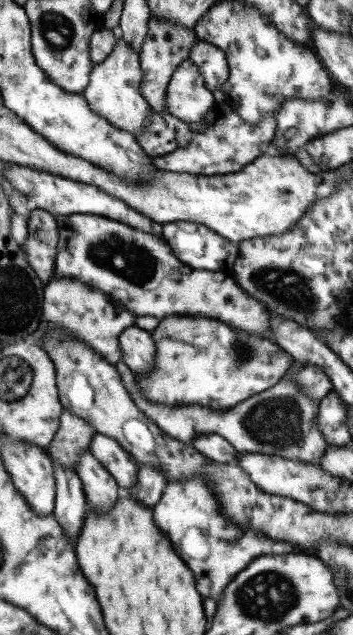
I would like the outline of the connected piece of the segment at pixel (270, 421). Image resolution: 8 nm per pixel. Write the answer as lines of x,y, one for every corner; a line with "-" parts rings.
119,361
114,366
134,405
164,433
186,445
190,445
194,434
217,433
236,451
242,453
278,455
290,461
319,465
322,454
328,447
316,427
315,419
319,402
306,397
291,381
291,375
306,365
310,363
292,362
284,378
278,383
222,411
196,404
176,407
152,403
143,398
135,384
133,373
126,364

